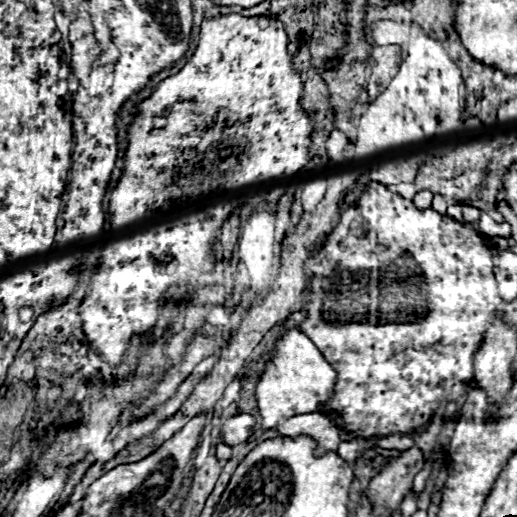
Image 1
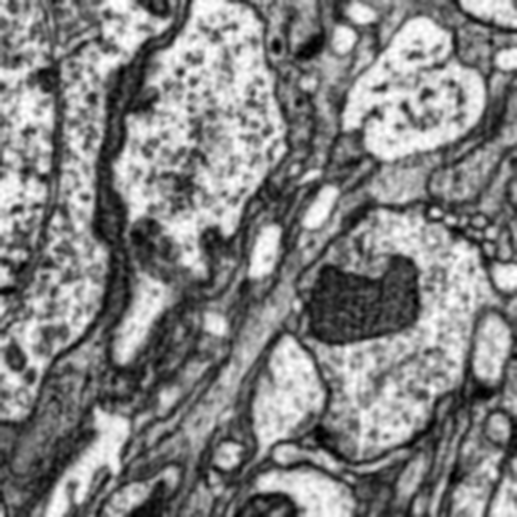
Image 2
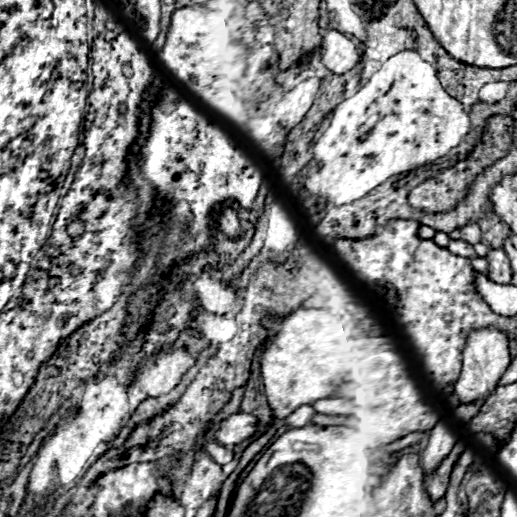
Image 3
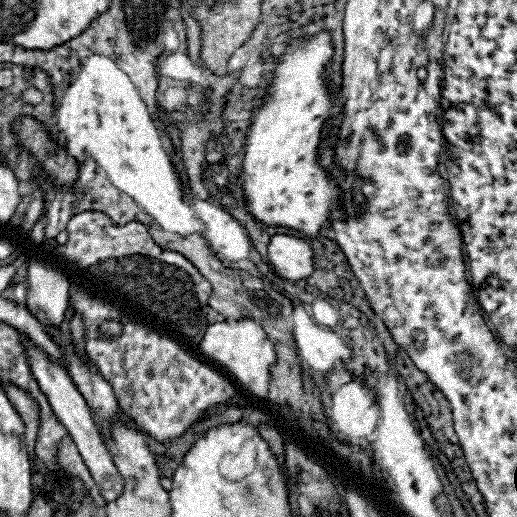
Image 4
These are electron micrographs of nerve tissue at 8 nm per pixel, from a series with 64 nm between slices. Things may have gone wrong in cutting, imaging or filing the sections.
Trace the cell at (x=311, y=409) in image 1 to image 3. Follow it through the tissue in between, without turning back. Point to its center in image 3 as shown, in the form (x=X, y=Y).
(x=304, y=365)

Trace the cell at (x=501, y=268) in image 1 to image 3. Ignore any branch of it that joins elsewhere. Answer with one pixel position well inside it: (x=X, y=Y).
(x=508, y=301)

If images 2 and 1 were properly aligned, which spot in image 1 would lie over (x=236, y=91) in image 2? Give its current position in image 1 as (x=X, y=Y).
(x=249, y=109)

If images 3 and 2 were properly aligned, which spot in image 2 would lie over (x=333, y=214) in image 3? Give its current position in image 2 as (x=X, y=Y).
(x=365, y=178)

